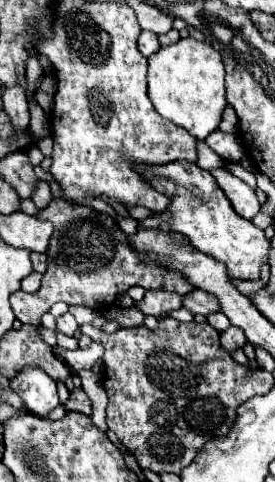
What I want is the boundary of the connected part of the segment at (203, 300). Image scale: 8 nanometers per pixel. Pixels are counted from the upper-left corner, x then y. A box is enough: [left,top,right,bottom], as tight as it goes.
[183,288,219,316]

